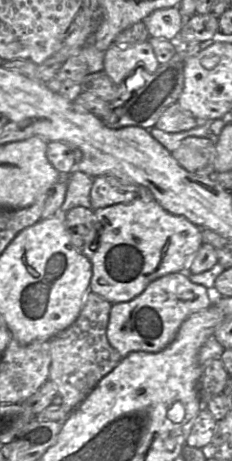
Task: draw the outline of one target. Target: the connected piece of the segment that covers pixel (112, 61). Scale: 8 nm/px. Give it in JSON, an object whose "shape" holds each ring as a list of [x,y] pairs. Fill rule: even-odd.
{"shape":[[[149,41],[131,45],[112,44],[105,51],[104,71],[116,85],[120,85],[137,68],[154,73],[158,67],[159,62]]]}

